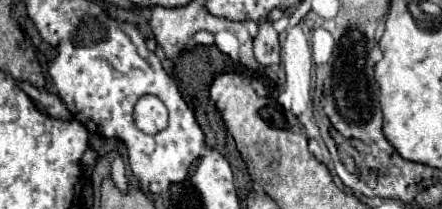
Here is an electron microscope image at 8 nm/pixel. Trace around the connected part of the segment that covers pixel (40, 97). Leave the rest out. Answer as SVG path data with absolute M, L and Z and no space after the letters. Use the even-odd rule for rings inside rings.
M21 83L21 89L35 101L35 103L39 103L41 107L45 107L47 109L47 113L51 115L51 117L55 117L55 119L73 119L71 117L71 113L67 111L67 107L63 105L63 101L55 95L55 93L45 93L45 91L39 91L37 87L33 87L33 85L29 85L29 83Z

